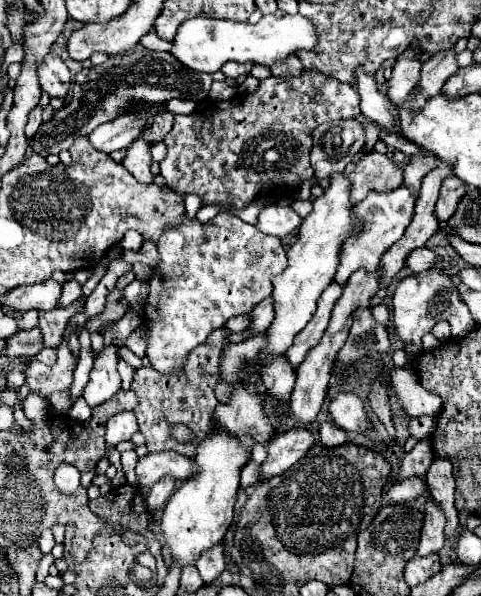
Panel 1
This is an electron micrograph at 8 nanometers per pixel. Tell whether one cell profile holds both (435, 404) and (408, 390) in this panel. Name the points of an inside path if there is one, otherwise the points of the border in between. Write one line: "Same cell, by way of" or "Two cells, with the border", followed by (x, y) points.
Same cell, by way of (422, 394)

